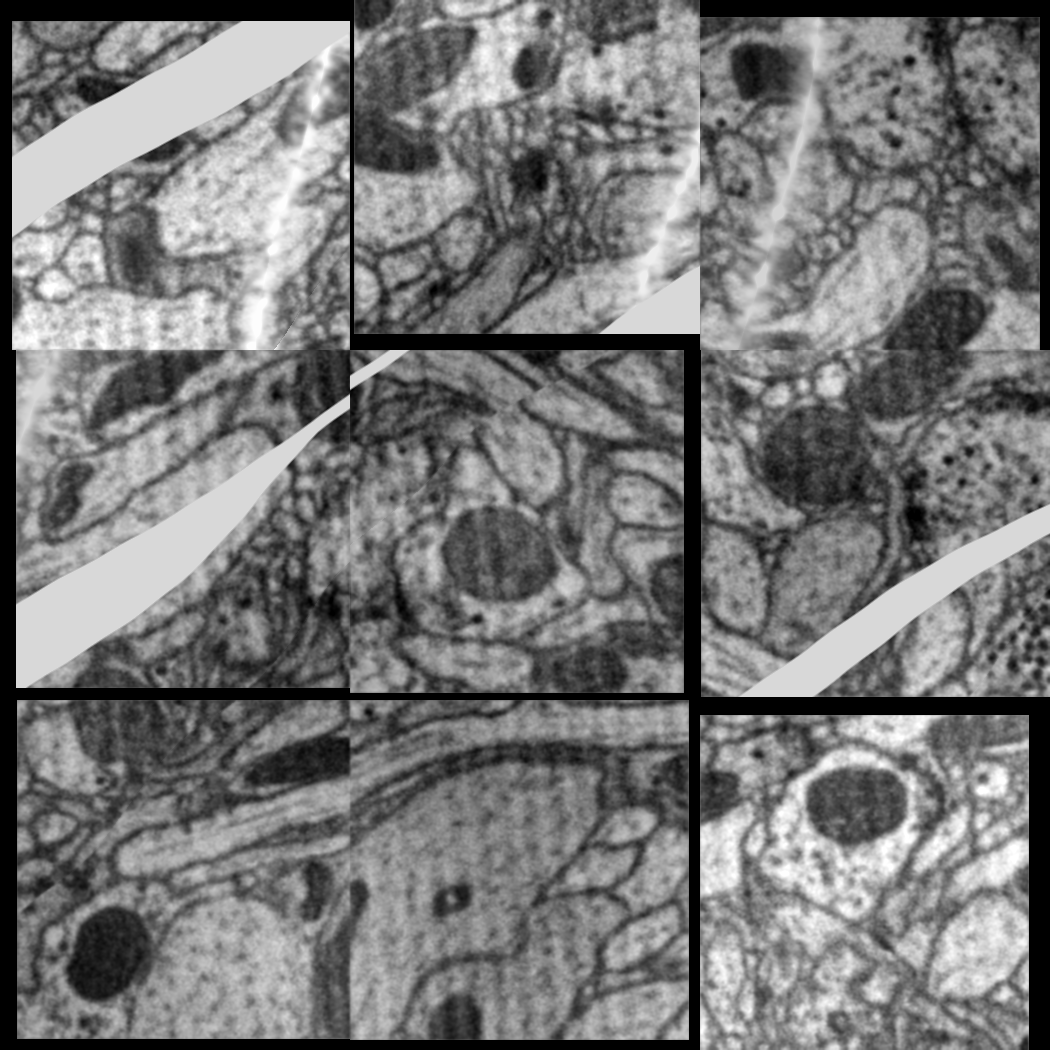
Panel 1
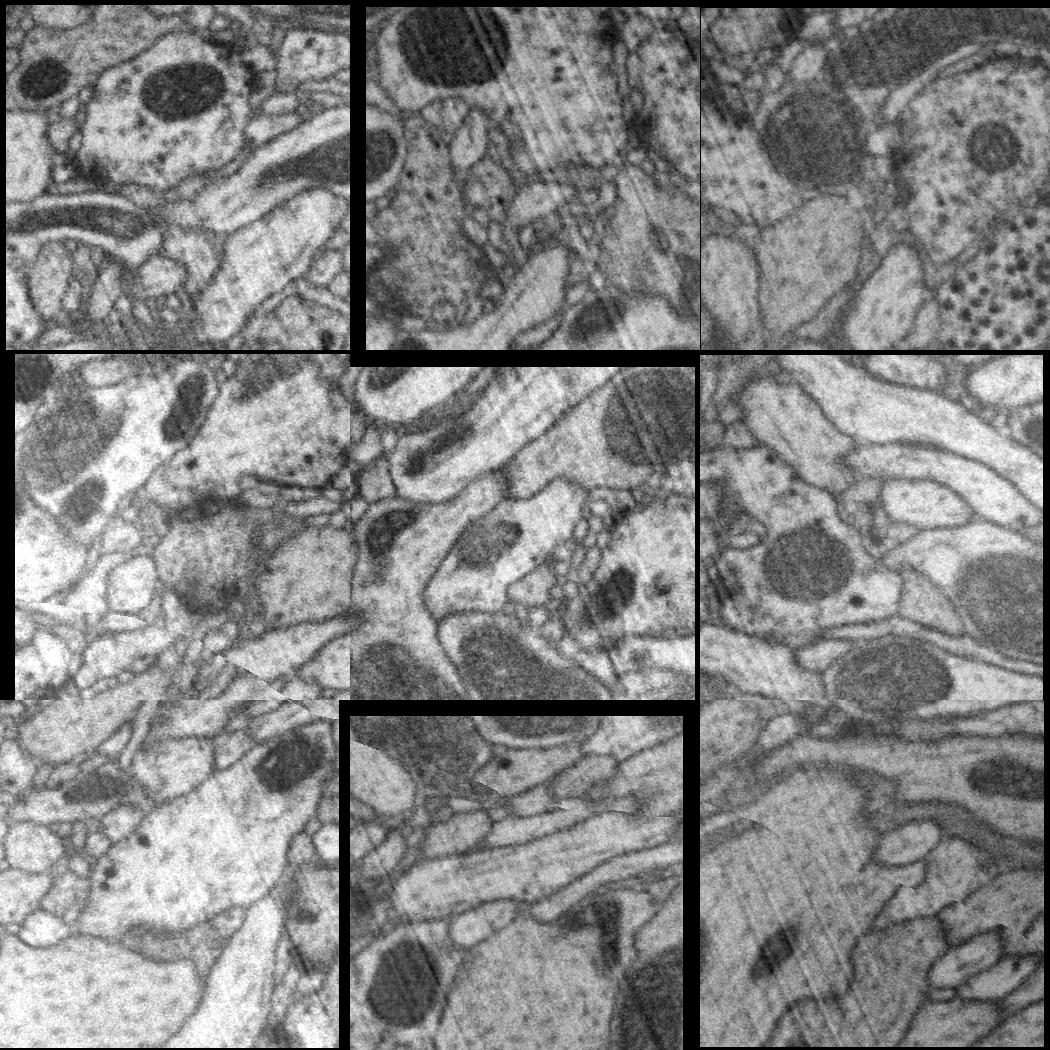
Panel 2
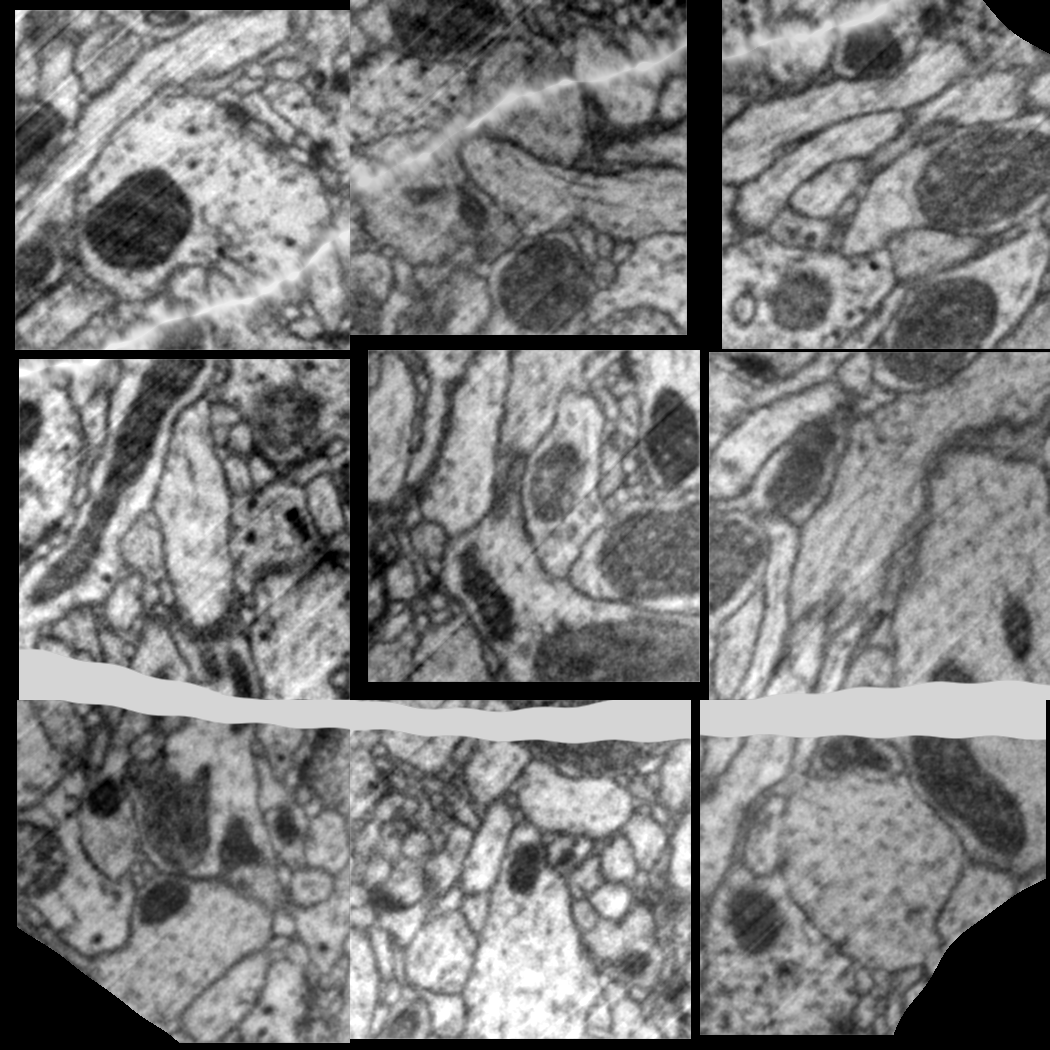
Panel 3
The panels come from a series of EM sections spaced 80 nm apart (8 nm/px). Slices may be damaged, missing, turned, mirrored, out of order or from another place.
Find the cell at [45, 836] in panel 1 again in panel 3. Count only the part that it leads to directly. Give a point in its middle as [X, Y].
[618, 864]

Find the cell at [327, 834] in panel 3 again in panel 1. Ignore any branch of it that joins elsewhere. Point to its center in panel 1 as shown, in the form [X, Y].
[458, 246]

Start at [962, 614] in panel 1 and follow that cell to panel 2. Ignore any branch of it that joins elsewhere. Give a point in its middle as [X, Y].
[885, 307]

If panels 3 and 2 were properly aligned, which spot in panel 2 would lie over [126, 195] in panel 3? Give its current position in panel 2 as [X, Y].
[468, 14]

